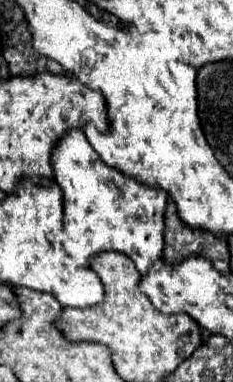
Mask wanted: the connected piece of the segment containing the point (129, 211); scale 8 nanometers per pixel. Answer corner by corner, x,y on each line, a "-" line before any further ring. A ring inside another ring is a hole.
70,132
62,144
58,144
58,152
54,152
54,172
56,182
64,192
64,248
72,254
78,266
90,268
90,260
98,252
124,252
130,256
138,268
140,274
148,274
154,262
162,260
164,254
164,212
168,204
168,194
160,188
146,188
138,184
136,180
130,180
128,176
122,176
120,172
114,172
114,168
106,168
102,164
100,156
94,152
90,142
86,140
84,132

